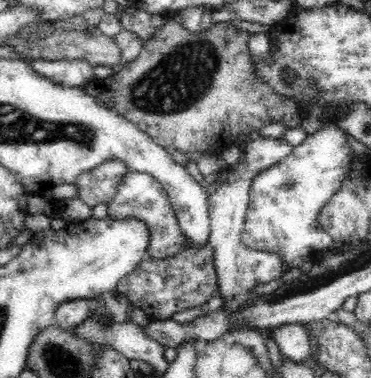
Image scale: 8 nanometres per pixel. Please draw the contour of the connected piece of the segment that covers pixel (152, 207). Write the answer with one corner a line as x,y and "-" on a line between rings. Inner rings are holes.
131,170
127,172
123,176
116,194
109,202
107,217
114,219
137,217
147,223
151,240
150,248
145,252
145,258
151,256
172,256
176,251
187,245
181,225
179,225
178,215
175,214
175,209
171,206
170,196
167,195
161,182
152,174

